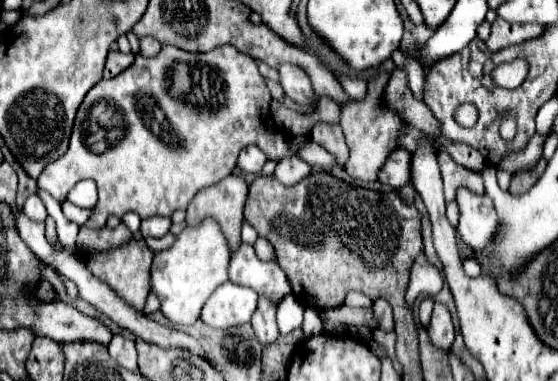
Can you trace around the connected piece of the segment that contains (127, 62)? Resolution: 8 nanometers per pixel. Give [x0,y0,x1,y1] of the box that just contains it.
[104,51,134,79]

